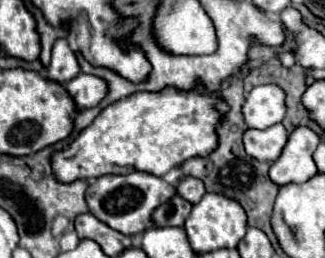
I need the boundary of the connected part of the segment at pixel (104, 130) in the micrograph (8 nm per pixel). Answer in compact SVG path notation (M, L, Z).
M167 87L159 93L133 93L105 107L89 127L85 127L67 149L51 155L51 169L57 181L97 179L109 173L145 171L163 177L169 169L191 157L205 157L217 147L217 123L229 107L205 95L201 87L181 93Z

